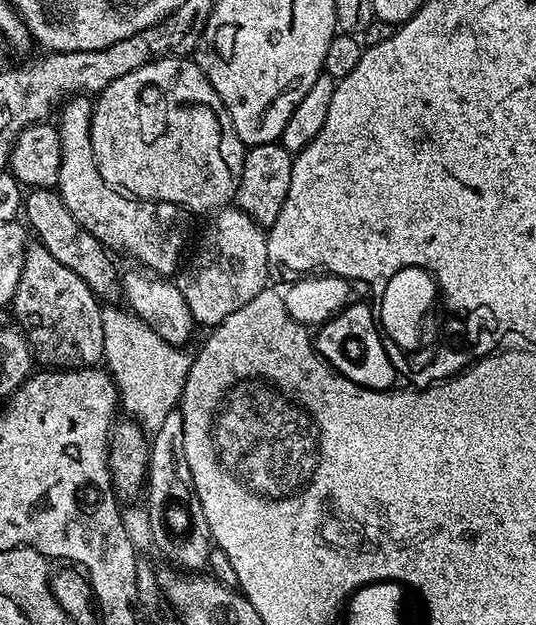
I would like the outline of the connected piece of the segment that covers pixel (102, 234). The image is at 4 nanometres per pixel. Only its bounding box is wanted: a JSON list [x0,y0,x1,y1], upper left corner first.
[56,97,190,276]

